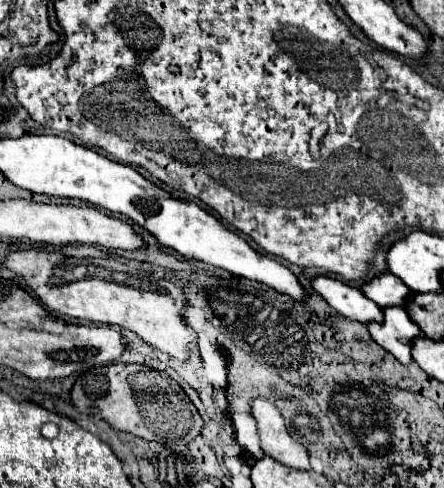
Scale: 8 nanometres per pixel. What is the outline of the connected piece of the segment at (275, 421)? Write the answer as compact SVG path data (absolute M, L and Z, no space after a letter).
M262 396L252 398L250 406L252 416L258 424L260 448L264 450L264 454L290 468L310 468L306 448L288 434L280 410Z

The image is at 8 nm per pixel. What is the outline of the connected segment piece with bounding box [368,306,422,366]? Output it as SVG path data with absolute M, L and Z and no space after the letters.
M390 306L384 310L384 322L382 324L368 324L368 330L372 338L388 350L400 364L410 366L412 360L412 342L416 338L422 338L420 326L412 322L408 312L400 306Z

